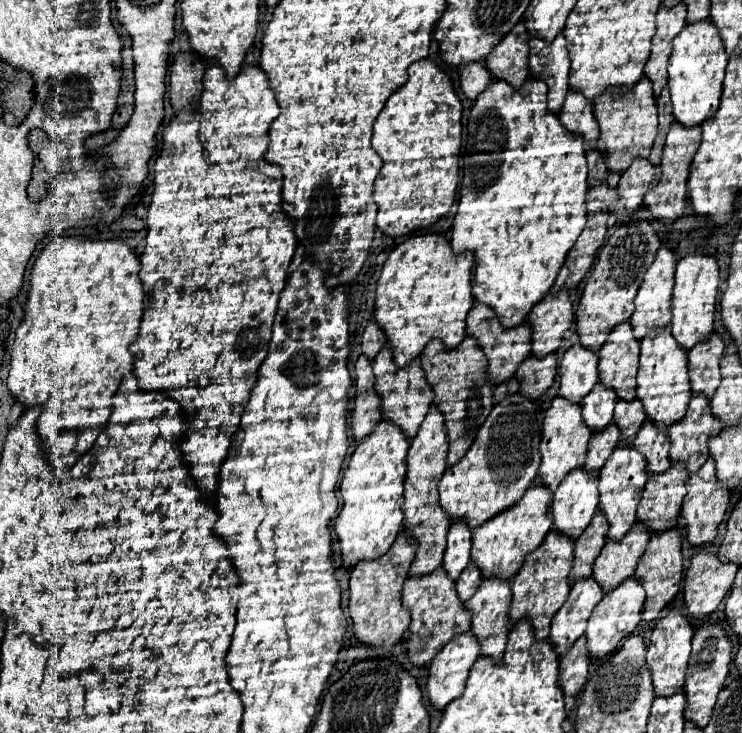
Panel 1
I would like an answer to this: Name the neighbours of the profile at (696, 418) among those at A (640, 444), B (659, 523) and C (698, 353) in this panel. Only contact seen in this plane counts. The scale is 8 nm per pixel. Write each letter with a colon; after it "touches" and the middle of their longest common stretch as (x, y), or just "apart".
A: touches (669, 445)
B: touches (684, 463)
C: touches (702, 393)

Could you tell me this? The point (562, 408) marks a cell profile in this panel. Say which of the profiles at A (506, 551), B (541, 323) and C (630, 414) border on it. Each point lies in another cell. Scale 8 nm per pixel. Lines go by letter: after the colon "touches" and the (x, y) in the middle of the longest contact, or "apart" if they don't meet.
A: touches (545, 484)
B: apart
C: apart

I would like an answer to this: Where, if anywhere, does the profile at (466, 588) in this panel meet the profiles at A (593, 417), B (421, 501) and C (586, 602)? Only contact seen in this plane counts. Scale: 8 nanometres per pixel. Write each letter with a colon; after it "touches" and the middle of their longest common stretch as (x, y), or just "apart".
A: apart
B: apart
C: apart

